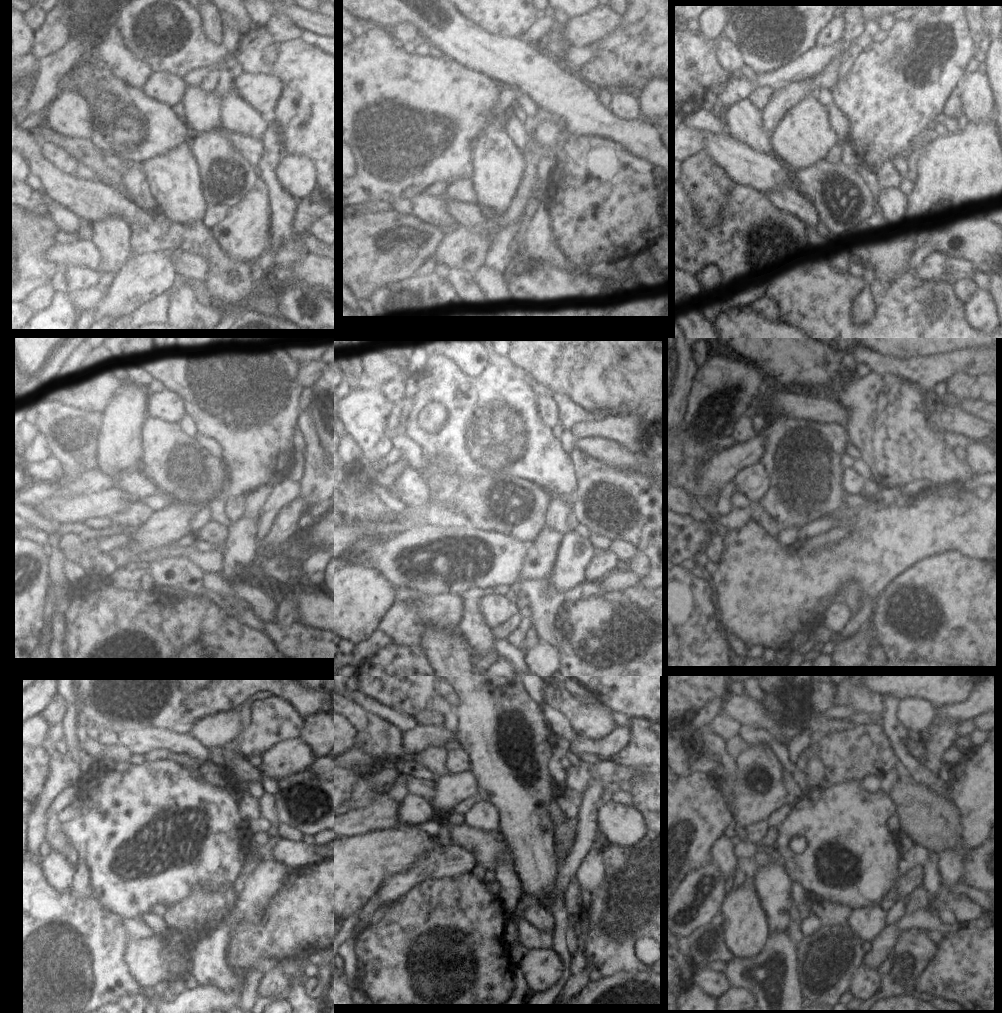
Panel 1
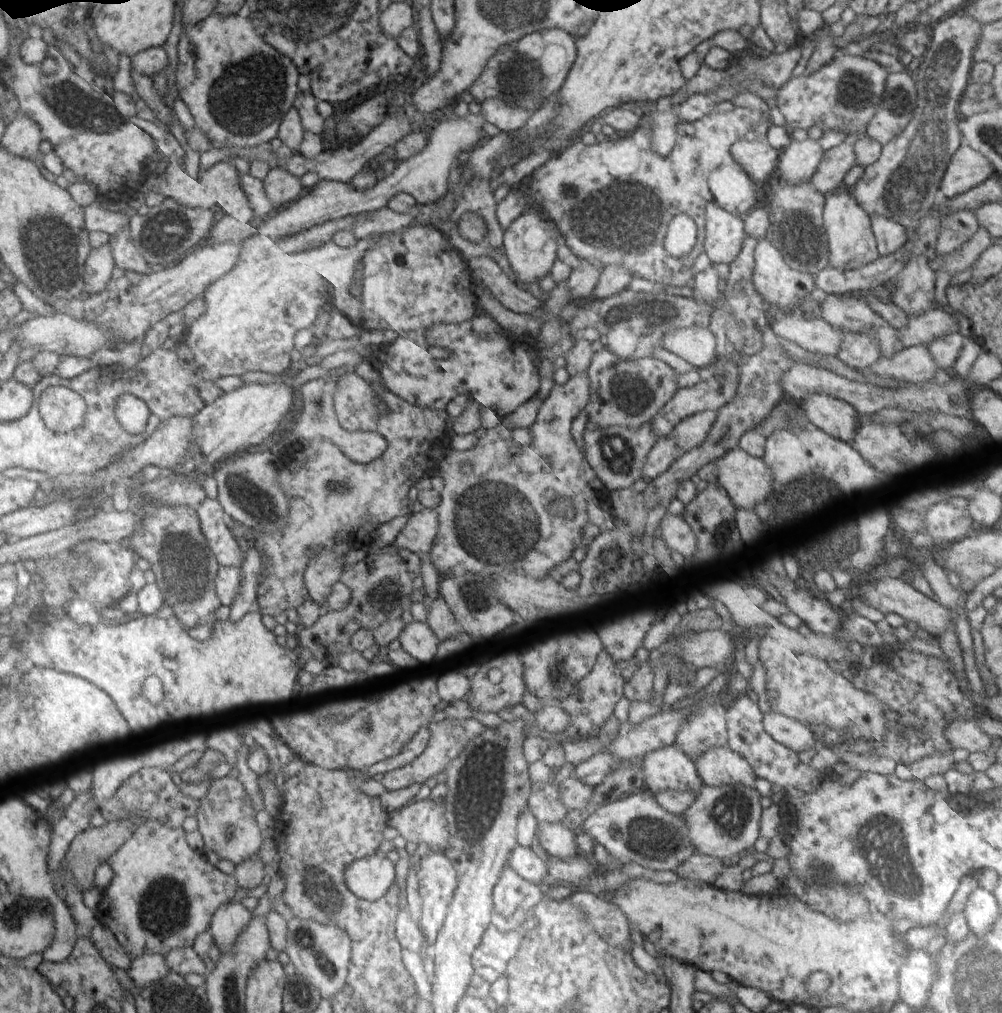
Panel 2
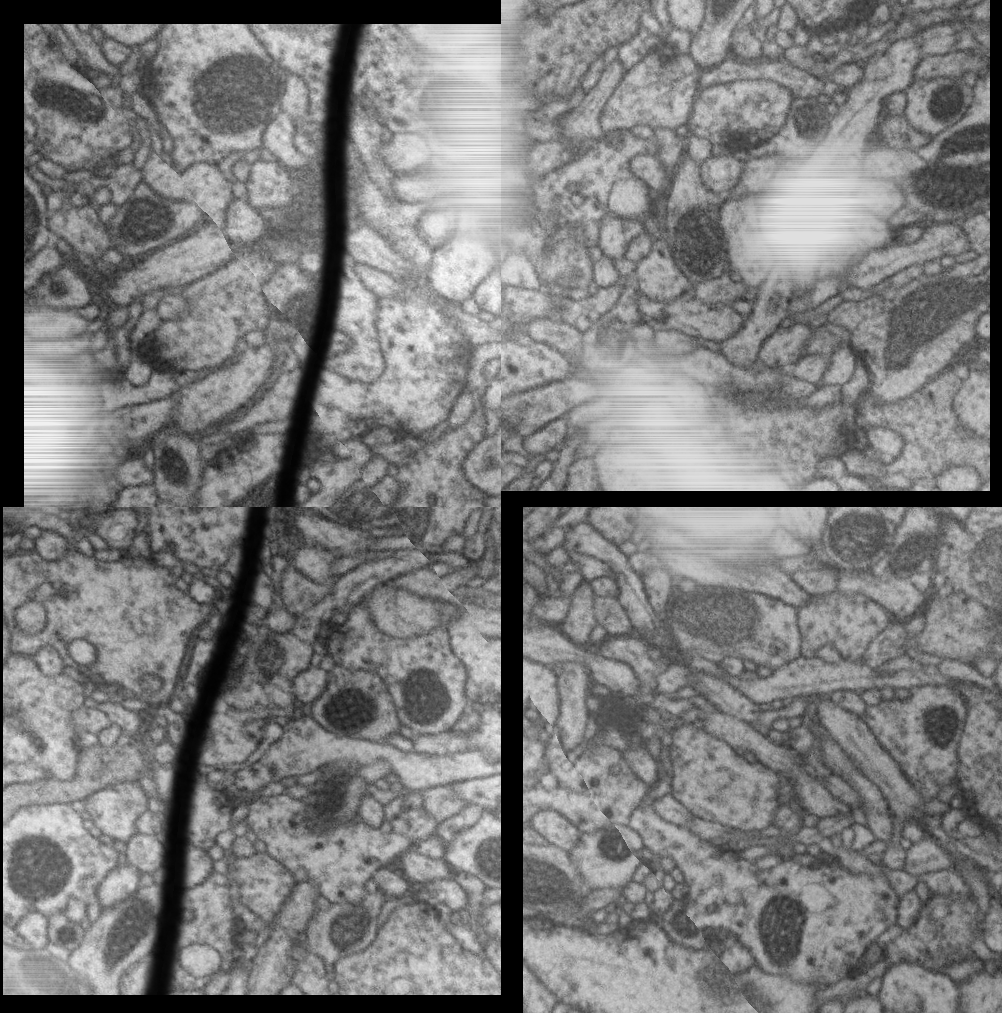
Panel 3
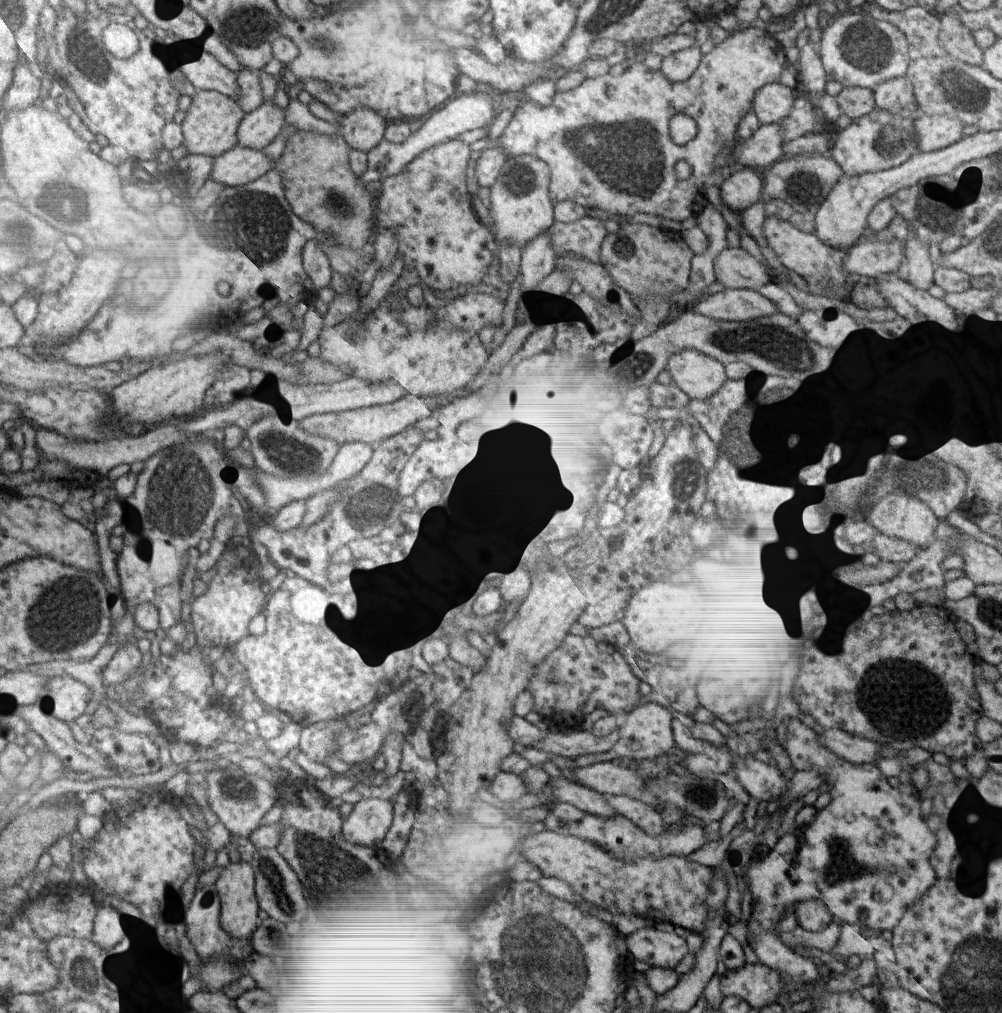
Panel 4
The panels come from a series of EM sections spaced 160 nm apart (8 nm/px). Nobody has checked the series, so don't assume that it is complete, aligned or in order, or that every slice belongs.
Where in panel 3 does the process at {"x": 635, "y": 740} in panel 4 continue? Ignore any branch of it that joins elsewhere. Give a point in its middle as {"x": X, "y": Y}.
{"x": 551, "y": 826}

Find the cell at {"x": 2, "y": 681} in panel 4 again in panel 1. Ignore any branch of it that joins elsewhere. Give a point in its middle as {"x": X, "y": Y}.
{"x": 941, "y": 688}

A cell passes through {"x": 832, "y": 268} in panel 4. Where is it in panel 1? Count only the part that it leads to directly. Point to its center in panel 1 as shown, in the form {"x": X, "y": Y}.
{"x": 246, "y": 233}

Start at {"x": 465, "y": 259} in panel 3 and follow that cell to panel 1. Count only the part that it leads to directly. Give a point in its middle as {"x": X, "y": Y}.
{"x": 499, "y": 166}

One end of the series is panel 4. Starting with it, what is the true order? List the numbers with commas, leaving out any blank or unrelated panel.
4, 1, 2, 3

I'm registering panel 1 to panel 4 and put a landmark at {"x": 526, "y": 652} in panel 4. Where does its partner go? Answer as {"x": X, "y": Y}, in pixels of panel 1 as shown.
{"x": 457, "y": 657}

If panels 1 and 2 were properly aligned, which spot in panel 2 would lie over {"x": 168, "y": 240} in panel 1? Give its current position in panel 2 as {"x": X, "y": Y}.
{"x": 861, "y": 310}

